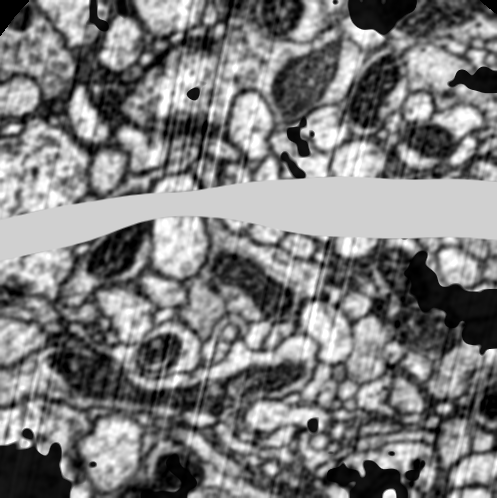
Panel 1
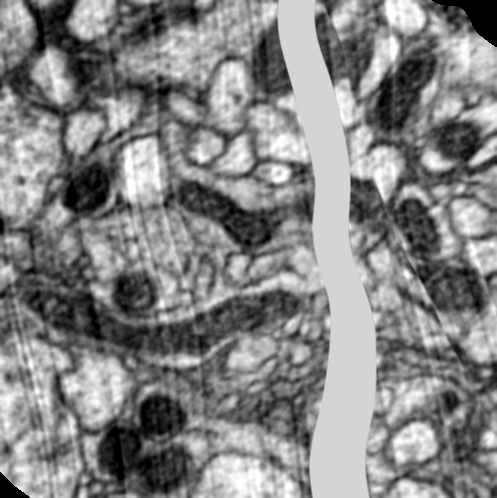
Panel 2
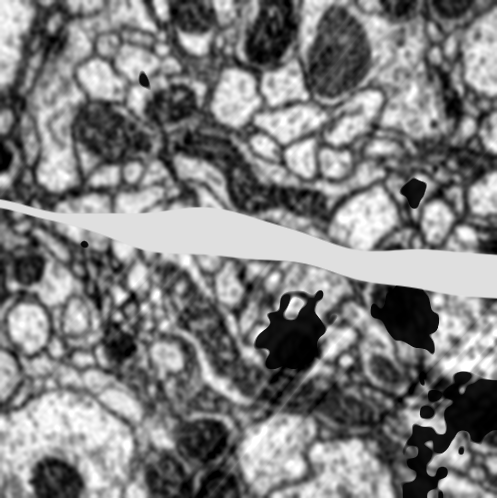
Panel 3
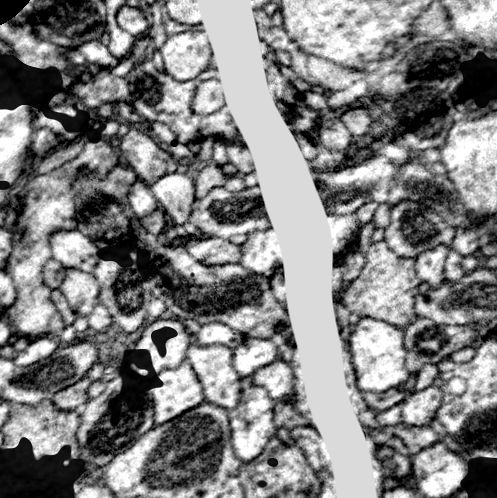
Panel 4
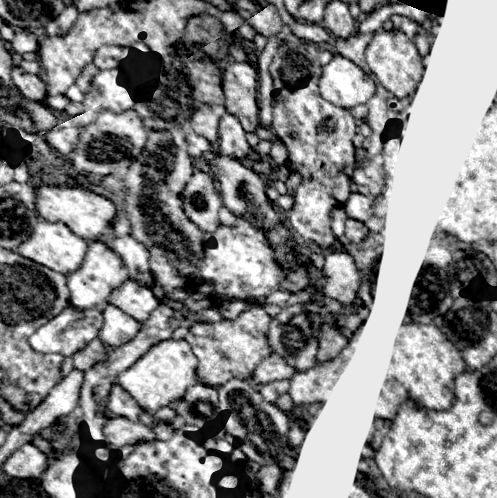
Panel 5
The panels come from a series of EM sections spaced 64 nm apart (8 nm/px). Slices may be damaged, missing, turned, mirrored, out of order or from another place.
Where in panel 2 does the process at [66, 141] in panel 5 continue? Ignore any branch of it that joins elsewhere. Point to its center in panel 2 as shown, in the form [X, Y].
[441, 192]

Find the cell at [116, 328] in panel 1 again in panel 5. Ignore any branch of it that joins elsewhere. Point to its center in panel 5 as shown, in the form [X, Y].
[275, 367]

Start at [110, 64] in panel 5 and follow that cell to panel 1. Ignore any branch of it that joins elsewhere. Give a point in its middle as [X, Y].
[491, 268]

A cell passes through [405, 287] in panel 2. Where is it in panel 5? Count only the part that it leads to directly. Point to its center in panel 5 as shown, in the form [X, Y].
[197, 146]

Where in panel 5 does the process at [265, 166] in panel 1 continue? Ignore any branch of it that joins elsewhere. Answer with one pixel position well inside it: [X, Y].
[133, 299]

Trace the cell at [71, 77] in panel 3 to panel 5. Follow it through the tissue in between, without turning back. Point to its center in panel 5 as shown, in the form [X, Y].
[158, 24]

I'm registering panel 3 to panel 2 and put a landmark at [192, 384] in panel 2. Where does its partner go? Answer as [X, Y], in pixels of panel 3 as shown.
[197, 399]

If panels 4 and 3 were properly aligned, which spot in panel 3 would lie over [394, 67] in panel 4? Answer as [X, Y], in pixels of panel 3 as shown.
[151, 449]

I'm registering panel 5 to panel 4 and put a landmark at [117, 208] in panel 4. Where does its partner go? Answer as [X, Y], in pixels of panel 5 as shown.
[180, 99]

